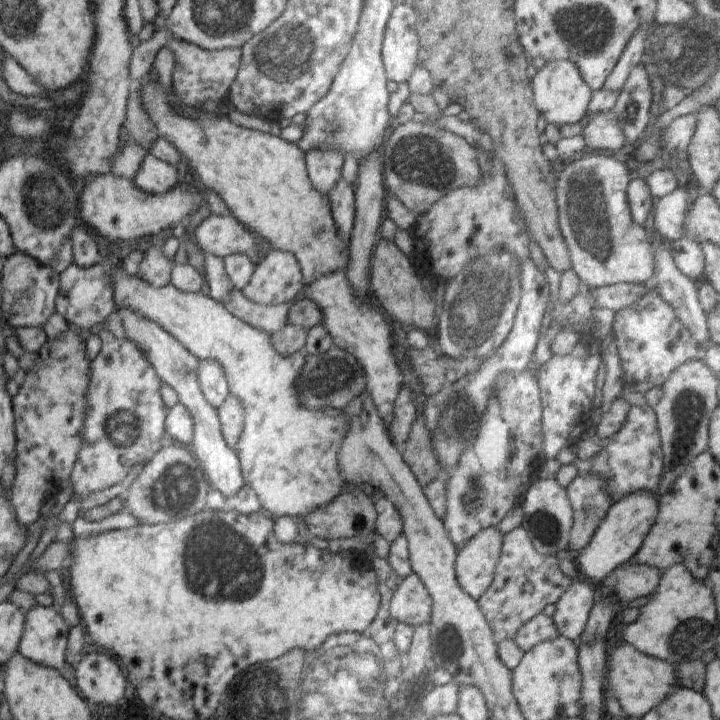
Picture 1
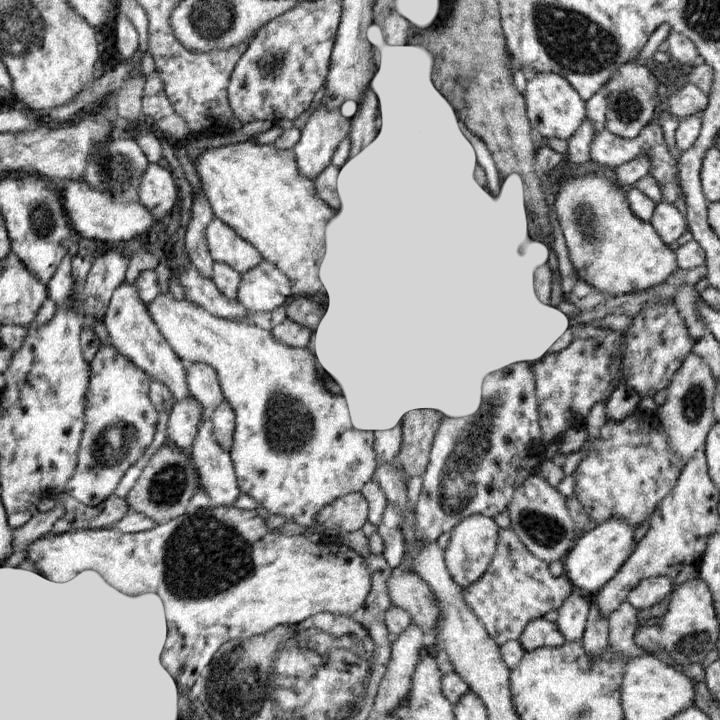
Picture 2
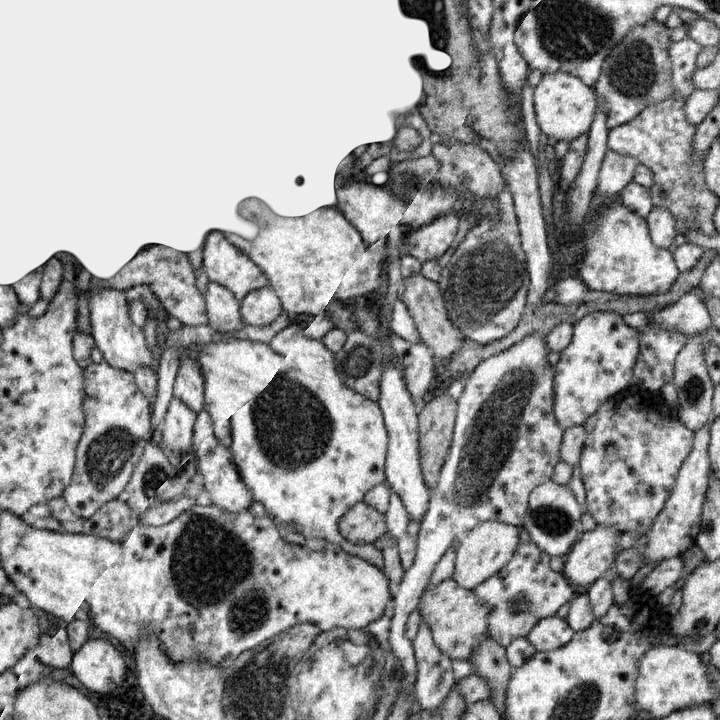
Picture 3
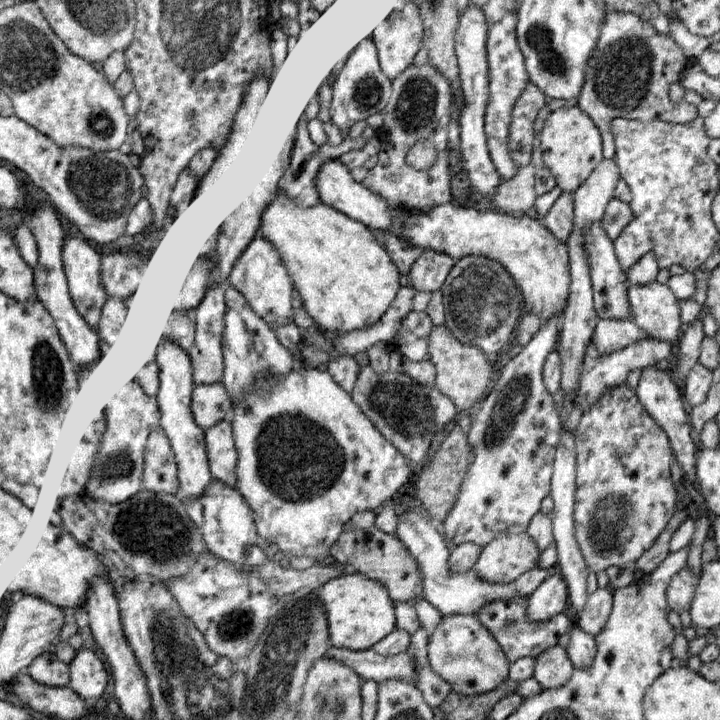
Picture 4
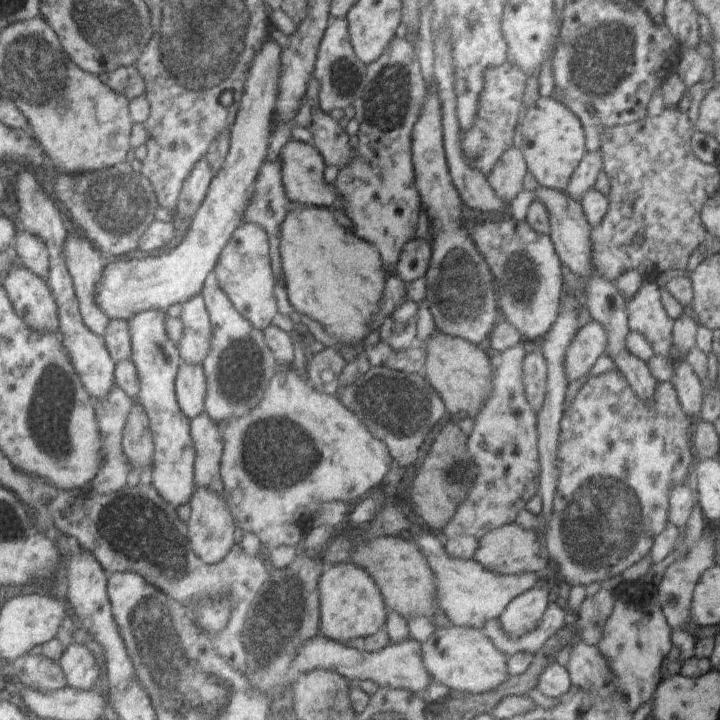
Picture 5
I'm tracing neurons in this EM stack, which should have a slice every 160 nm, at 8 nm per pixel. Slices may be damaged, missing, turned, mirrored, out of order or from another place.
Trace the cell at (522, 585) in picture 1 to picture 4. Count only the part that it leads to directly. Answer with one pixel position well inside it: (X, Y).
(508, 621)

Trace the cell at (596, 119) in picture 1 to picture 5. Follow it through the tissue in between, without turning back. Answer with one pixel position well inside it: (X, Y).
(658, 186)

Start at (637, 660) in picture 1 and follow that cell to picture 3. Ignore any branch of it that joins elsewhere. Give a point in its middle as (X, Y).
(670, 679)

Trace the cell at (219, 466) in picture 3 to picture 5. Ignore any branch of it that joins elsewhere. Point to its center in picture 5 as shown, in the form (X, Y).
(211, 529)

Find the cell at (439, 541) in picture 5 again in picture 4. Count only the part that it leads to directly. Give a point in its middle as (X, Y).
(462, 594)

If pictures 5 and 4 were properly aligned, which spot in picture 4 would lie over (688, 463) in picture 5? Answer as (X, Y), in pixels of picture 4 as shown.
(691, 465)

